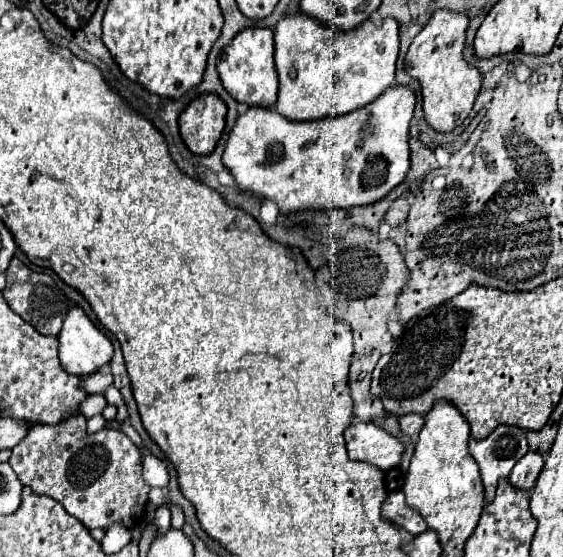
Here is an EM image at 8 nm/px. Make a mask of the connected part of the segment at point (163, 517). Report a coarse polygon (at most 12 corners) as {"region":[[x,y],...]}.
{"region":[[157,507],[153,521],[157,533],[169,527],[169,509]]}

